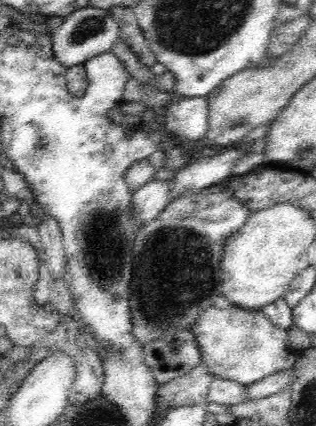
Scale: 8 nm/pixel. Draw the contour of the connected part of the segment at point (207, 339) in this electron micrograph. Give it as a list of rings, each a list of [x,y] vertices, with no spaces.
[[[209,307],[205,309],[190,331],[195,335],[202,363],[217,377],[231,379],[241,385],[249,385],[278,371],[294,367],[300,352],[291,348],[286,330],[271,323],[261,310],[227,309]]]

